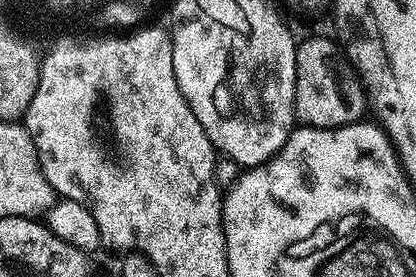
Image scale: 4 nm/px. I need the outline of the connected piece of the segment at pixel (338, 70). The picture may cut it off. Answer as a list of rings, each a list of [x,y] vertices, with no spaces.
[[[330,35],[300,39],[295,46],[295,118],[300,125],[312,128],[339,128],[343,124],[358,124],[364,119],[363,108],[368,107],[367,94],[359,75],[347,62],[342,47]]]

